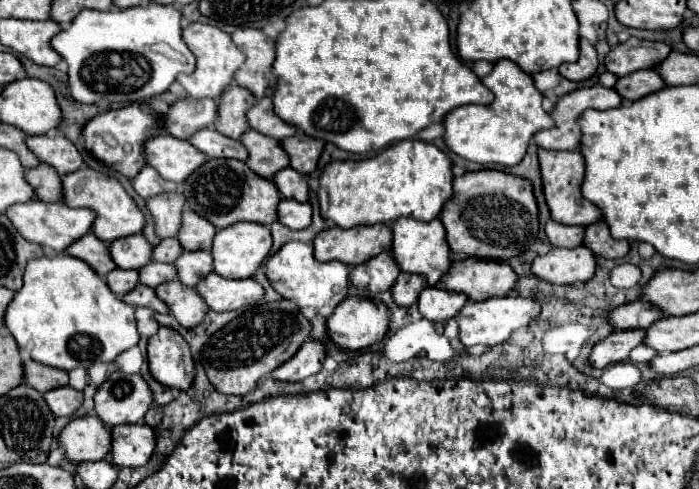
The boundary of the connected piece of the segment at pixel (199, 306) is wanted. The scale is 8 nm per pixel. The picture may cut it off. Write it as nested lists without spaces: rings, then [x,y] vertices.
[[[169,280],[167,284],[159,284],[155,292],[169,306],[171,314],[183,328],[197,326],[203,320],[205,312],[209,310],[207,304],[203,304],[203,300],[197,296],[197,292],[193,292],[193,288],[179,284],[179,280]]]

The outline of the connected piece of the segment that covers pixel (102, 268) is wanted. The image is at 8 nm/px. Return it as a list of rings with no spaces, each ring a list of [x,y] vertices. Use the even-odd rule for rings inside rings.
[[[87,232],[85,236],[81,236],[65,252],[69,252],[69,256],[75,256],[75,258],[87,262],[101,278],[105,278],[115,268],[115,264],[111,262],[107,244],[97,240],[97,236],[93,236],[93,232]]]

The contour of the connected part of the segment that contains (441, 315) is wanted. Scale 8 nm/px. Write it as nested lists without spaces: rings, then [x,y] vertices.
[[[423,288],[417,306],[423,318],[431,322],[447,322],[459,314],[465,302],[467,302],[465,294],[439,288]]]

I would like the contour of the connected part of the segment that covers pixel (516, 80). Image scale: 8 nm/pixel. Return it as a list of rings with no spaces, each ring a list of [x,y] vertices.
[[[511,60],[495,62],[493,70],[485,78],[481,78],[481,82],[495,94],[495,100],[489,106],[469,104],[451,110],[443,118],[445,126],[443,140],[451,152],[469,162],[515,166],[525,156],[531,136],[539,130],[551,128],[553,120],[541,106],[543,96],[535,88],[533,78],[521,72],[515,66],[515,62]]]

